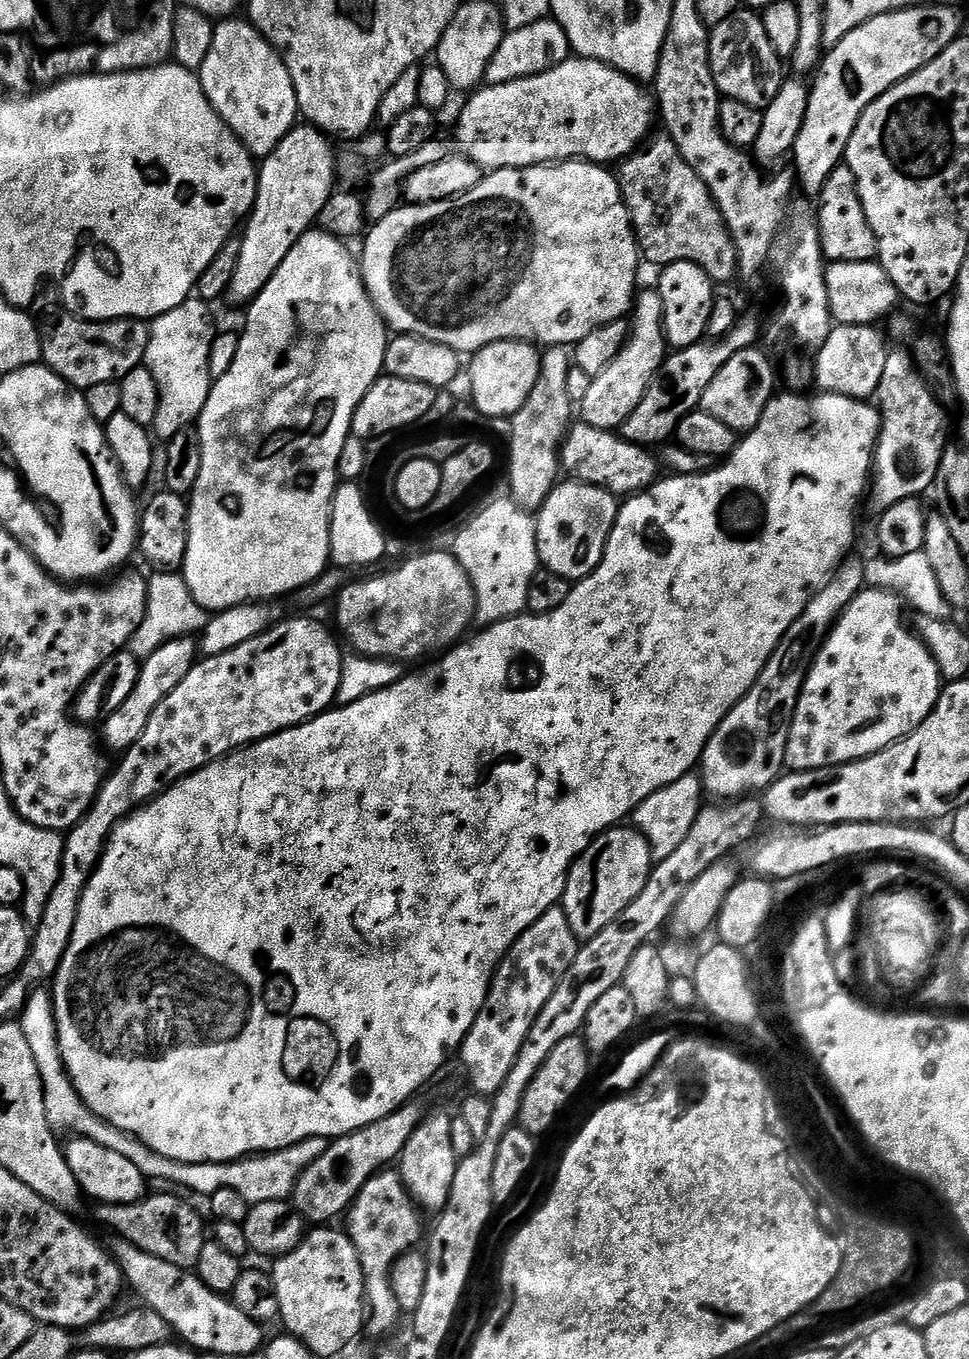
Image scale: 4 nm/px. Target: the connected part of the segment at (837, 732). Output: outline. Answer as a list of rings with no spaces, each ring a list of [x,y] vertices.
[[[865,586],[859,594],[849,602],[844,608],[844,614],[837,618],[832,626],[832,631],[824,639],[824,645],[818,650],[816,659],[813,660],[811,668],[808,669],[808,677],[804,680],[804,685],[800,691],[800,697],[794,710],[792,725],[788,731],[788,745],[786,746],[785,765],[793,772],[805,772],[806,770],[818,770],[819,768],[833,768],[835,764],[849,764],[851,760],[861,760],[867,756],[872,756],[876,752],[881,752],[884,748],[889,748],[891,744],[896,744],[909,736],[914,729],[923,722],[934,710],[942,691],[942,679],[936,660],[930,649],[917,636],[916,632],[904,621],[905,605],[897,593],[887,588],[870,588]]]

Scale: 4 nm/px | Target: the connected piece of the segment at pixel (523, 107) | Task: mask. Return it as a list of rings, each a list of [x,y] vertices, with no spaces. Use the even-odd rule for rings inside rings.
[[[569,58],[537,76],[527,76],[505,84],[489,84],[473,91],[456,120],[459,151],[485,170],[533,168],[535,164],[555,164],[565,160],[587,160],[601,166],[623,161],[649,139],[652,123],[658,120],[653,93],[641,81],[632,80],[609,64],[597,60]]]

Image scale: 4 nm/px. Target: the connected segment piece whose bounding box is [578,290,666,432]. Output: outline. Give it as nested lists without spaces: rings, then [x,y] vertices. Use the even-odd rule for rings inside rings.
[[[652,290],[652,292],[641,291],[636,297],[630,313],[630,331],[627,343],[625,343],[622,351],[598,375],[593,376],[590,391],[586,394],[586,398],[582,398],[582,402],[578,406],[579,419],[590,426],[598,426],[598,430],[610,432],[619,429],[620,425],[626,422],[626,418],[630,418],[630,414],[634,414],[638,402],[642,402],[650,382],[656,377],[656,371],[664,365],[666,359],[664,348],[666,349],[664,311],[662,310],[660,293],[656,290]]]

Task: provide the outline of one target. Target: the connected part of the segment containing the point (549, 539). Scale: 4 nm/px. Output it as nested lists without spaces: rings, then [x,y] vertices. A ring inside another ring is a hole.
[[[579,482],[564,483],[557,483],[538,510],[536,541],[541,565],[569,582],[575,582],[584,579],[604,561],[606,542],[616,521],[618,500],[605,488]]]

